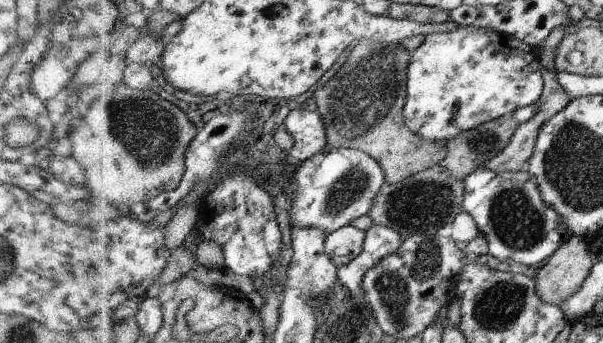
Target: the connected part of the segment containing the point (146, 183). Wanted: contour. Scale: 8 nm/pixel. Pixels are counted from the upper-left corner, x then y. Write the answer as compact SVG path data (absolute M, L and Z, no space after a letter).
M124 77L112 94L96 97L94 103L86 107L84 113L76 119L70 132L73 147L71 155L86 172L90 198L98 203L111 203L121 208L131 201L148 202L177 188L186 173L188 148L200 131L178 105L162 99L154 89L132 89Z

